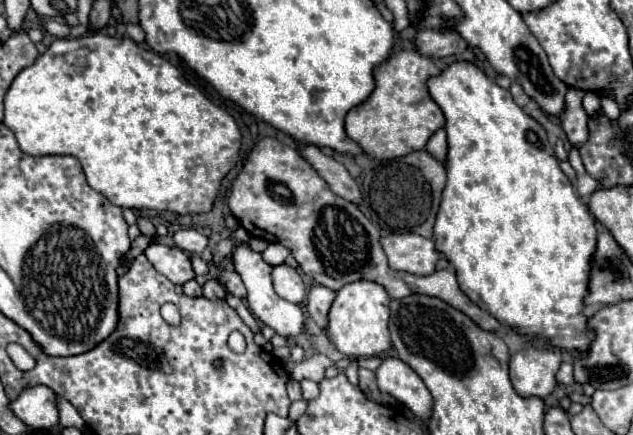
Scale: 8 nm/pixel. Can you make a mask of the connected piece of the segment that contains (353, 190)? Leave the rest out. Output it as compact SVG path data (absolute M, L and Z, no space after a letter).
M313 145L303 147L301 155L317 169L317 173L327 181L327 185L333 189L333 193L337 193L339 197L345 197L347 201L351 201L355 205L363 203L363 197L361 197L361 191L359 191L355 179L347 173L347 169L339 161L323 155L319 151L319 147L313 147Z

